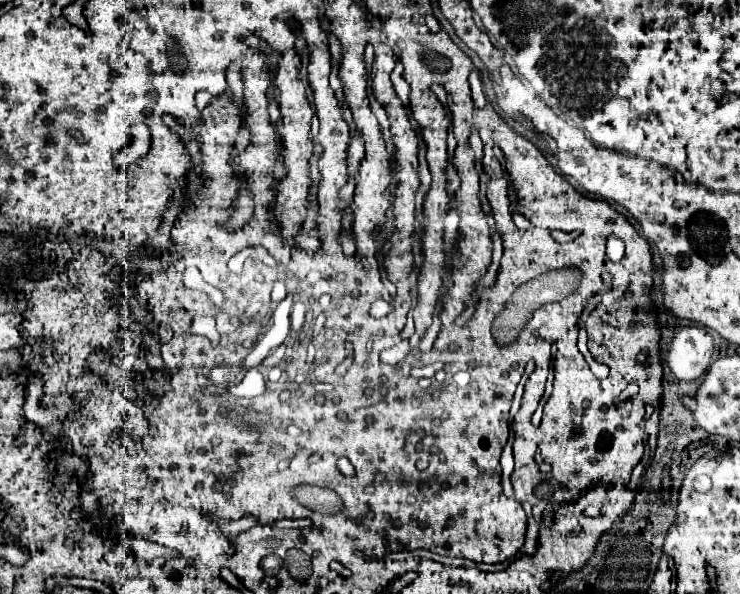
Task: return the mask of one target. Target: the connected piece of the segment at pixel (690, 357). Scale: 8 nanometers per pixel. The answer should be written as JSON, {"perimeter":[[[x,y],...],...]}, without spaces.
{"perimeter":[[[682,328],[674,334],[666,360],[676,378],[696,380],[706,374],[714,350],[714,338],[704,328]]]}

